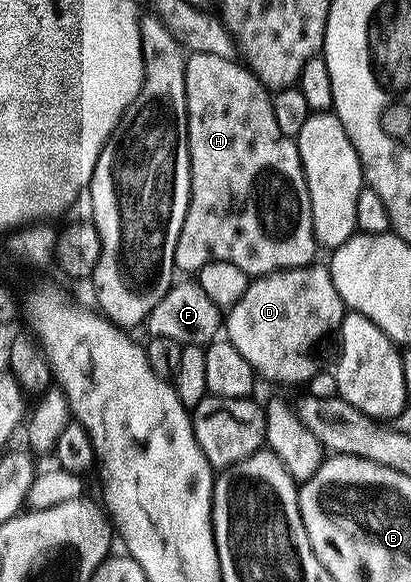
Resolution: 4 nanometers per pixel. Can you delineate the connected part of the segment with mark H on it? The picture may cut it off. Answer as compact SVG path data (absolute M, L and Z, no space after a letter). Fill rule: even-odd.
M192 53L185 60L185 108L187 109L187 133L189 134L189 204L183 217L183 229L179 229L179 241L175 245L175 267L178 272L196 273L211 261L231 261L239 265L250 277L270 275L273 271L288 271L290 267L308 267L319 252L317 238L313 236L313 210L309 200L309 186L305 183L305 171L301 168L301 154L294 136L283 133L275 121L275 109L270 92L236 58L215 57L211 53Z

